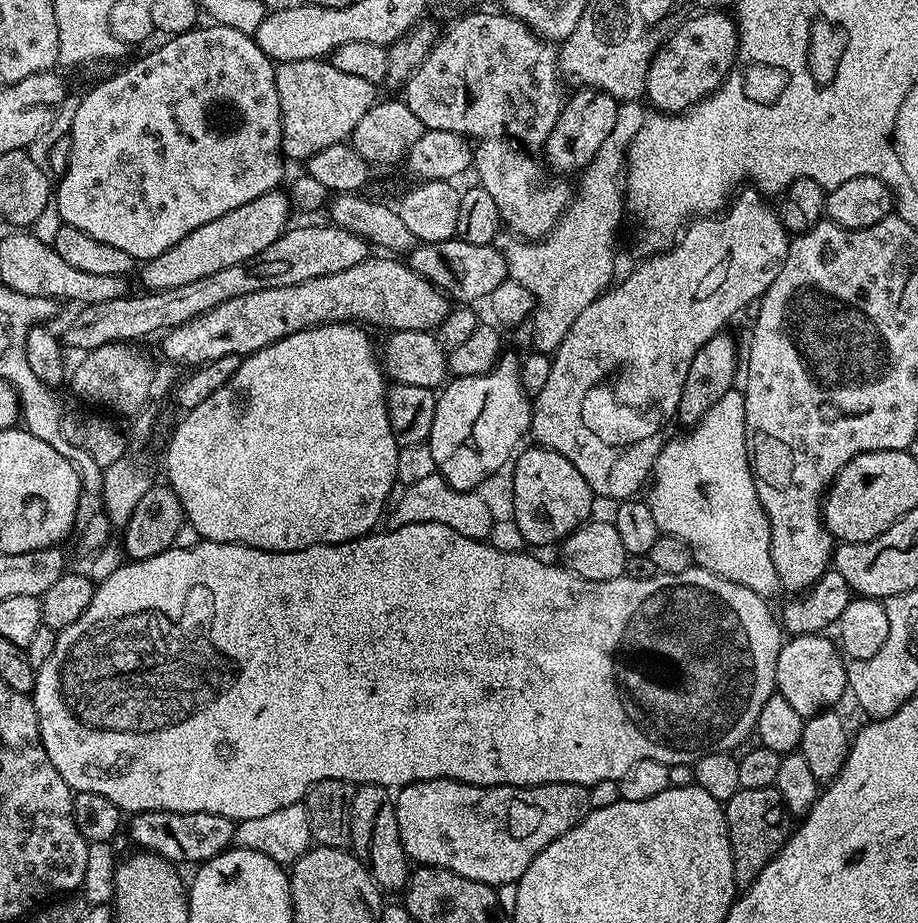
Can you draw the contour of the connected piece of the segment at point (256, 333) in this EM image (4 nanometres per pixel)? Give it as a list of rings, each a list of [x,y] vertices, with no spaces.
[[[369,258],[358,262],[358,266],[350,266],[350,270],[338,270],[338,274],[310,278],[294,286],[274,286],[270,290],[254,290],[254,294],[242,294],[238,298],[230,298],[230,302],[222,302],[214,306],[214,310],[194,318],[188,324],[167,329],[162,336],[164,341],[160,344],[160,352],[166,359],[173,360],[176,364],[199,366],[208,364],[214,358],[226,358],[226,354],[234,354],[241,358],[249,356],[251,352],[257,352],[258,349],[270,346],[304,328],[315,328],[318,324],[363,322],[368,326],[377,324],[378,327],[384,328],[383,330],[394,332],[435,330],[448,317],[449,297],[426,278],[418,275],[405,261],[403,264],[400,261],[403,259],[384,259],[388,260]]]

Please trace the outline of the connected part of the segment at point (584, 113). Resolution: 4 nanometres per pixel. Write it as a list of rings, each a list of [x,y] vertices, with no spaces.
[[[580,86],[573,92],[576,93],[567,97],[558,122],[554,122],[554,130],[544,143],[543,155],[546,157],[547,167],[549,164],[556,174],[583,173],[598,150],[602,150],[602,142],[606,142],[610,130],[614,130],[614,118],[618,118],[620,109],[620,104],[614,97],[597,88]]]

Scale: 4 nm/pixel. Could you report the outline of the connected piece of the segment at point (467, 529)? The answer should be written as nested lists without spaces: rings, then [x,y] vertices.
[[[440,473],[432,474],[407,486],[401,503],[394,510],[389,511],[387,520],[386,526],[389,531],[400,529],[402,526],[434,522],[448,525],[463,537],[474,538],[478,541],[487,539],[487,535],[494,526],[494,516],[490,506],[476,493],[476,490],[456,491]]]

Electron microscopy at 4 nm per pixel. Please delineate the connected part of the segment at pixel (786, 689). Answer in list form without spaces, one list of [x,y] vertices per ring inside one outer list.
[[[827,635],[793,636],[780,645],[778,666],[776,667],[776,692],[798,714],[805,718],[836,706],[848,692],[848,670],[845,657],[835,643],[827,640]]]

